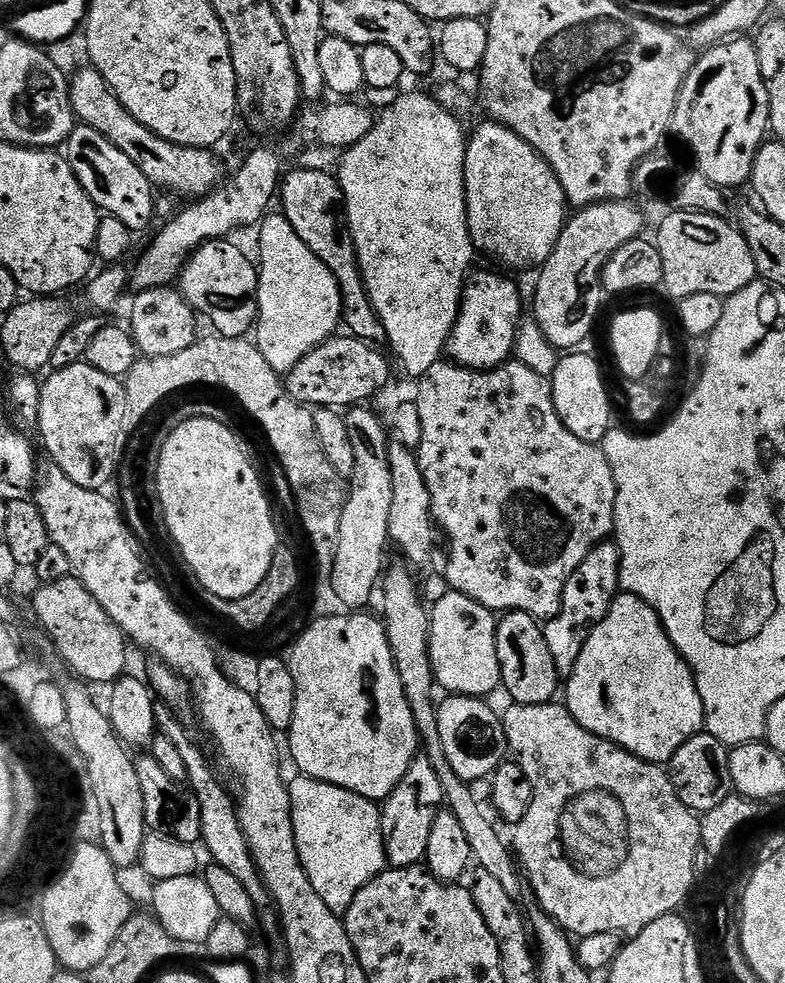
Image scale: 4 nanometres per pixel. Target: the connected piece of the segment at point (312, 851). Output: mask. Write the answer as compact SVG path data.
M293 775L288 784L288 793L292 803L292 825L294 838L298 846L298 858L310 878L310 886L314 886L318 898L330 906L330 910L337 914L348 911L350 902L374 877L385 871L388 855L384 853L384 839L380 825L381 809L377 801L367 800L345 788L315 780L309 776Z

